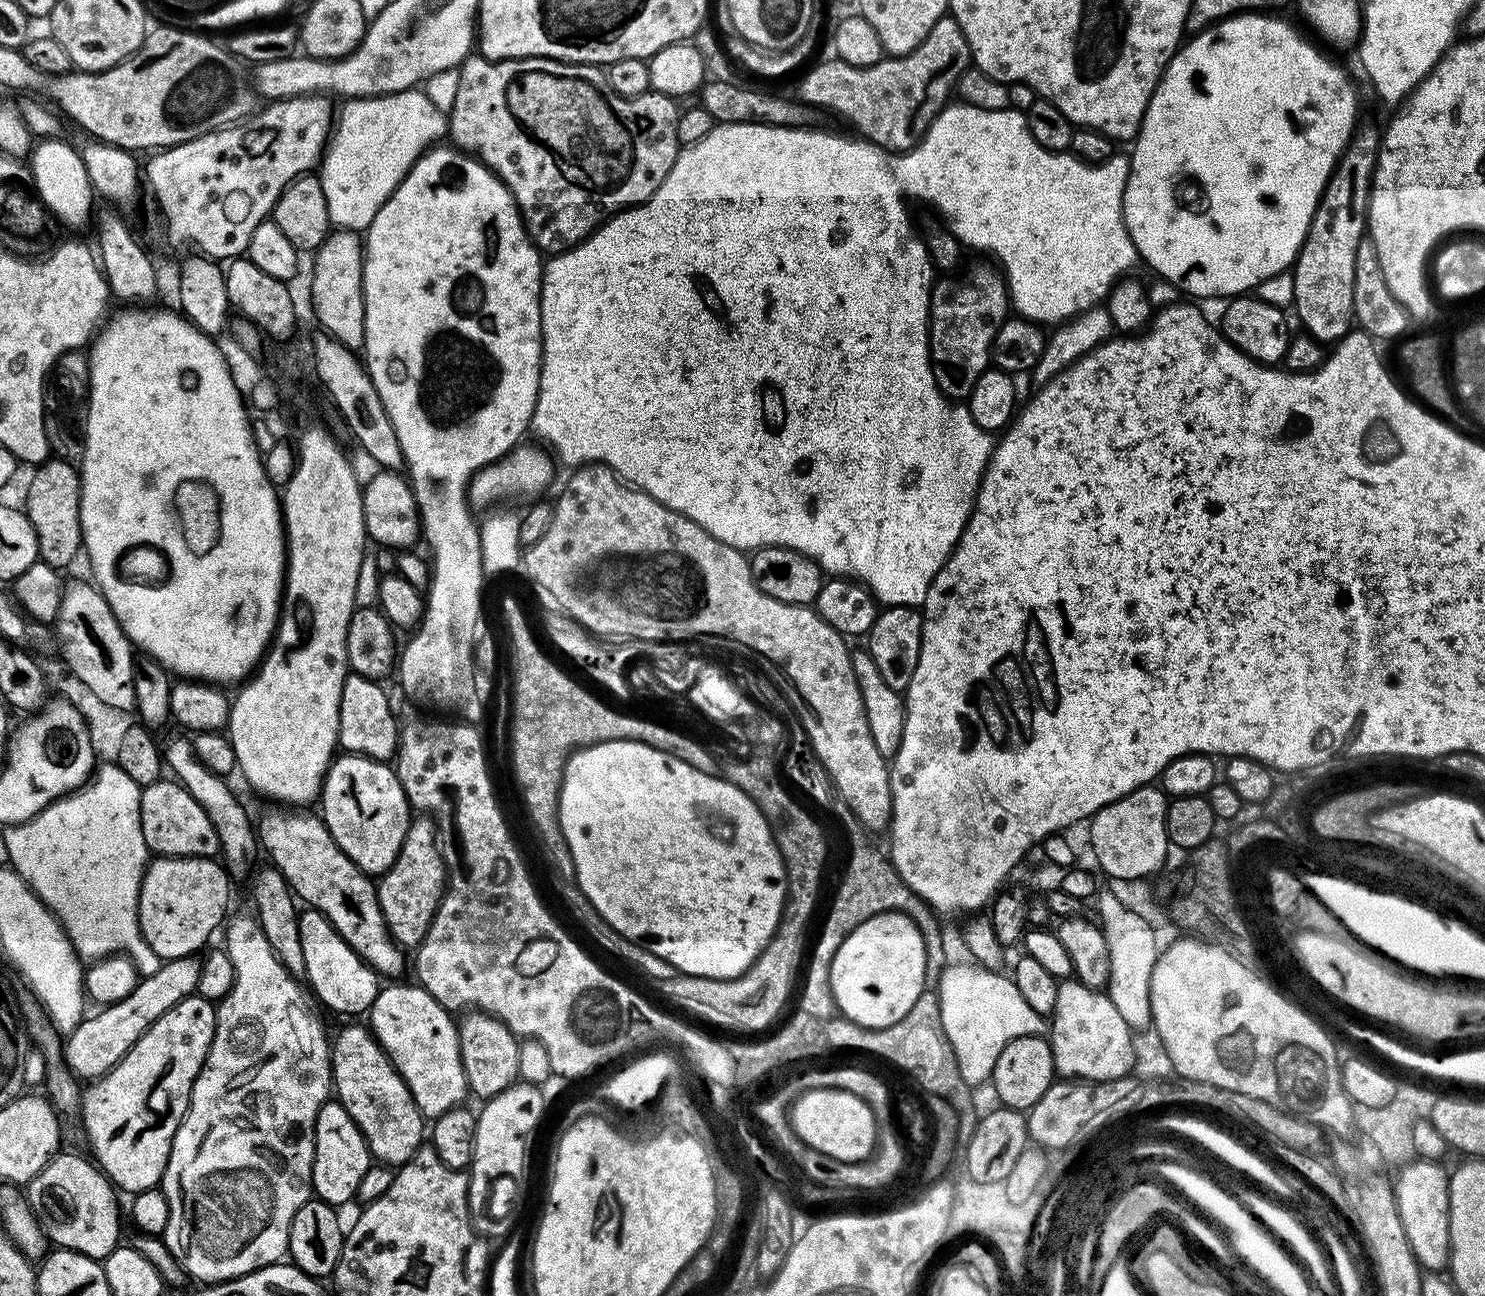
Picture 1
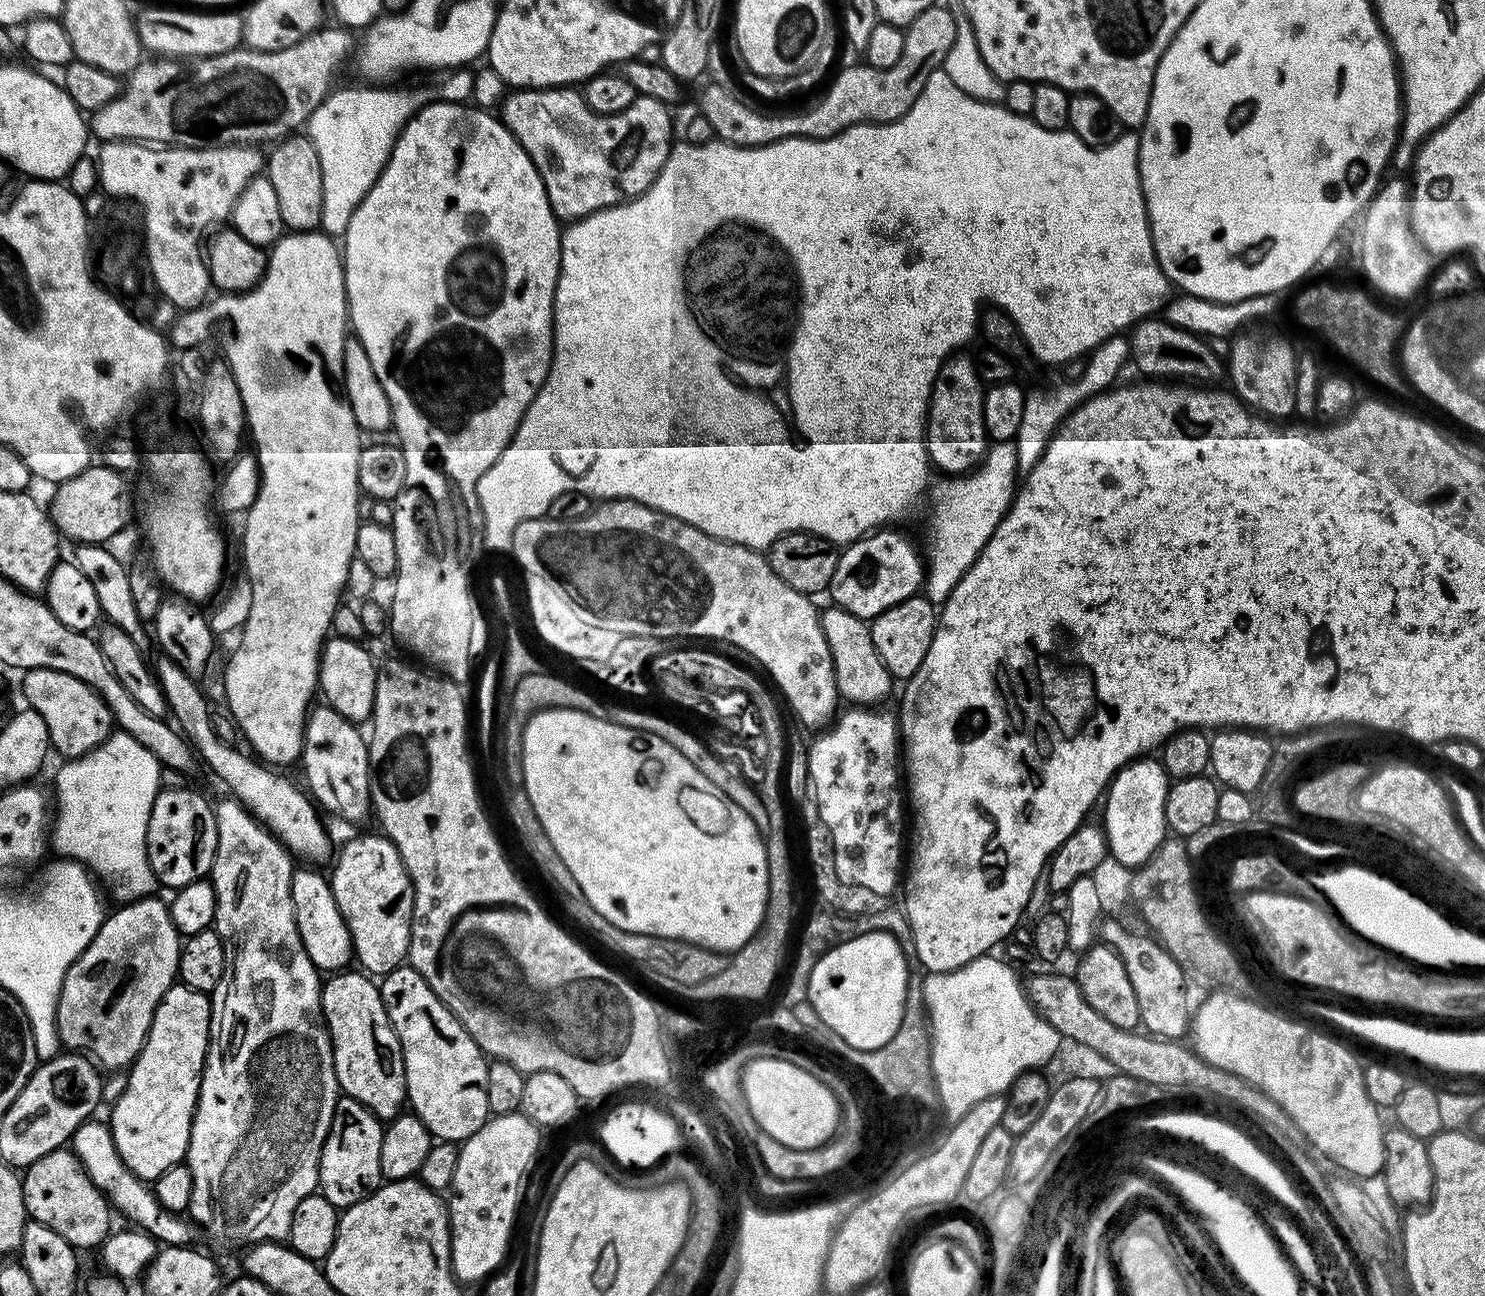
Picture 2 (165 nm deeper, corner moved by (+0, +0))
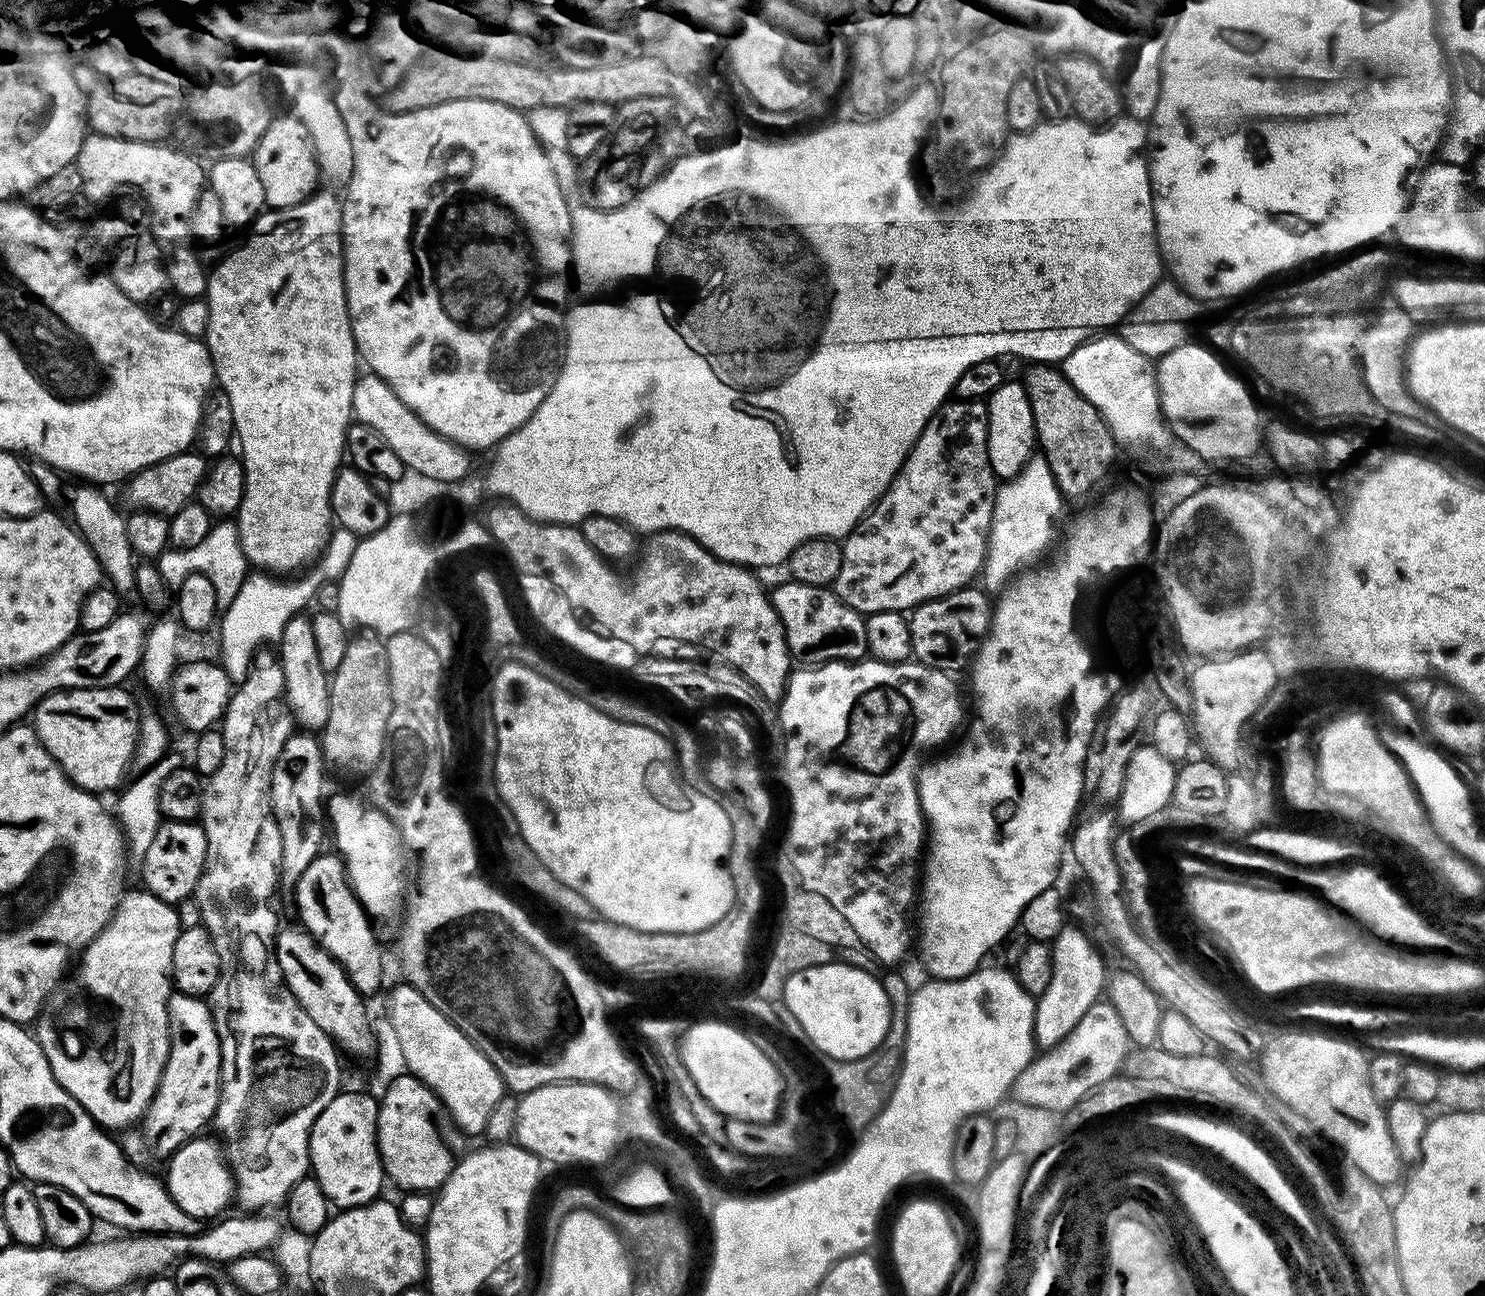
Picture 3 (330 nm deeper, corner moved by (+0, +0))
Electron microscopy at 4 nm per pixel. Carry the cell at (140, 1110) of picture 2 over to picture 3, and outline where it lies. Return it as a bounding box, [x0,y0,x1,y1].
[142,990,220,1154]

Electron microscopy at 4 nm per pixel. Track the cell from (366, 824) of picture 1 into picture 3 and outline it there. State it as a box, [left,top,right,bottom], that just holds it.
[278,614,330,730]

